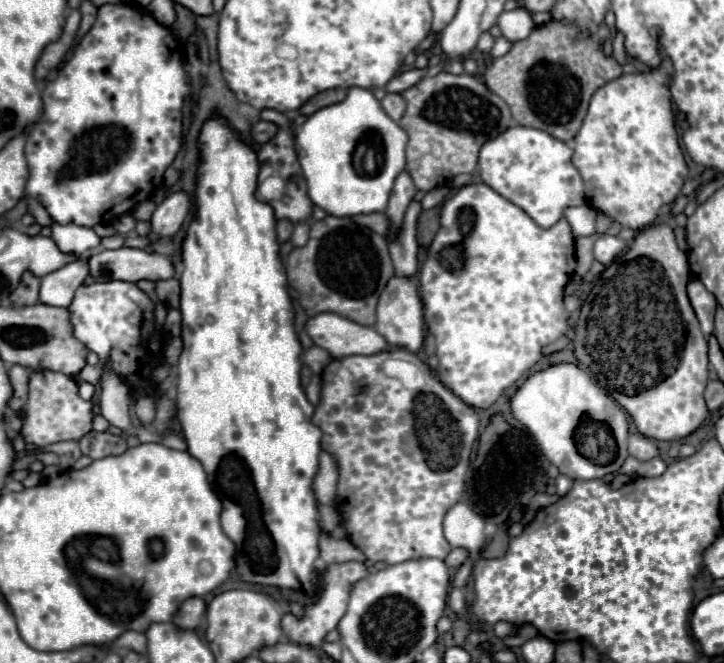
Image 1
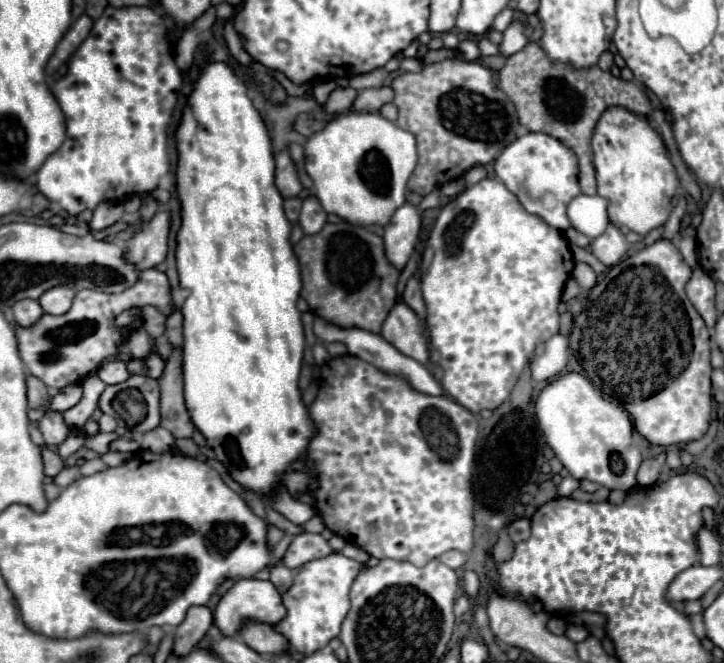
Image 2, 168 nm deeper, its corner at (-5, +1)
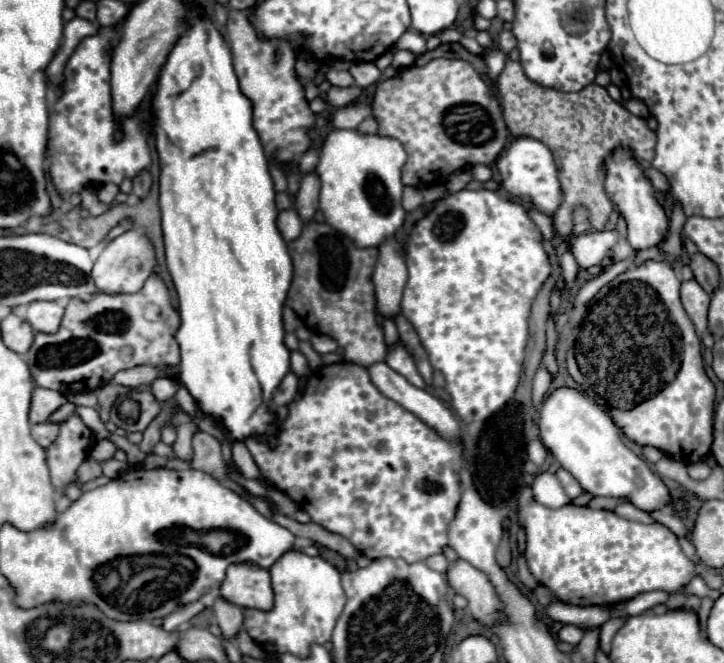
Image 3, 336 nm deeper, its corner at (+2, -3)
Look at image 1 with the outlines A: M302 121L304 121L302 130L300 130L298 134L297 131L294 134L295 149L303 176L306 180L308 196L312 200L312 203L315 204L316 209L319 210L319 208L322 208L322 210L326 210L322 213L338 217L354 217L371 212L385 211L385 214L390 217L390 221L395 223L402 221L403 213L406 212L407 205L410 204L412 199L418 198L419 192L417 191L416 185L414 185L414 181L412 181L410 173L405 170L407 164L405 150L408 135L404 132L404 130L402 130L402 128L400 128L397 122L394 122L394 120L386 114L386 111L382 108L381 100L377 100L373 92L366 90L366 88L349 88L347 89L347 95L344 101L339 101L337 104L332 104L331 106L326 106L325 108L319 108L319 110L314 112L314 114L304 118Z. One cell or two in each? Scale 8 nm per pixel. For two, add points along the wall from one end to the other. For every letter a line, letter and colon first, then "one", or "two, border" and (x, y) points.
A: two, border (404, 168), (395, 177), (385, 211)

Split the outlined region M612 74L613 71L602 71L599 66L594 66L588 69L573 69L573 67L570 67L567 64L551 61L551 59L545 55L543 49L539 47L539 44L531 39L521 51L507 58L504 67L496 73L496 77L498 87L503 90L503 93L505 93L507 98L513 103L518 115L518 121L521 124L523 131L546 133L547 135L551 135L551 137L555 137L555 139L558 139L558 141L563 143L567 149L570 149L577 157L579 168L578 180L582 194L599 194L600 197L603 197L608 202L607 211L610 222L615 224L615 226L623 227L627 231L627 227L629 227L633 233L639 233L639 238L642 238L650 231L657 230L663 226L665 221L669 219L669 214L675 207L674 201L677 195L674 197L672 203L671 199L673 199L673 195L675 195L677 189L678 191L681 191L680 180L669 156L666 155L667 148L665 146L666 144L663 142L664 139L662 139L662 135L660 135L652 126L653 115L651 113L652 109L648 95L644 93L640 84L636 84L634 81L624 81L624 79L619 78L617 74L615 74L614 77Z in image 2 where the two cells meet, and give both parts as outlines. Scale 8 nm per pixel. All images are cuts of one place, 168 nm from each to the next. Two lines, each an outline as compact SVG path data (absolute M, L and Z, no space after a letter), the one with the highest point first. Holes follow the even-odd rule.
M532 39L521 51L507 58L504 67L496 73L498 87L513 103L523 131L551 135L576 155L579 185L585 195L597 194L592 138L603 112L609 107L624 107L630 113L653 121L651 103L642 86L612 74L613 71L602 71L599 66L573 69L551 61Z
M609 107L601 115L592 138L593 166L596 171L597 194L608 202L608 216L615 226L627 227L633 233L639 233L639 238L646 236L650 231L657 230L669 219L669 214L675 207L675 191L681 191L678 173L675 171L669 156L666 155L666 144L662 135L647 121L635 113L630 113L624 107Z

